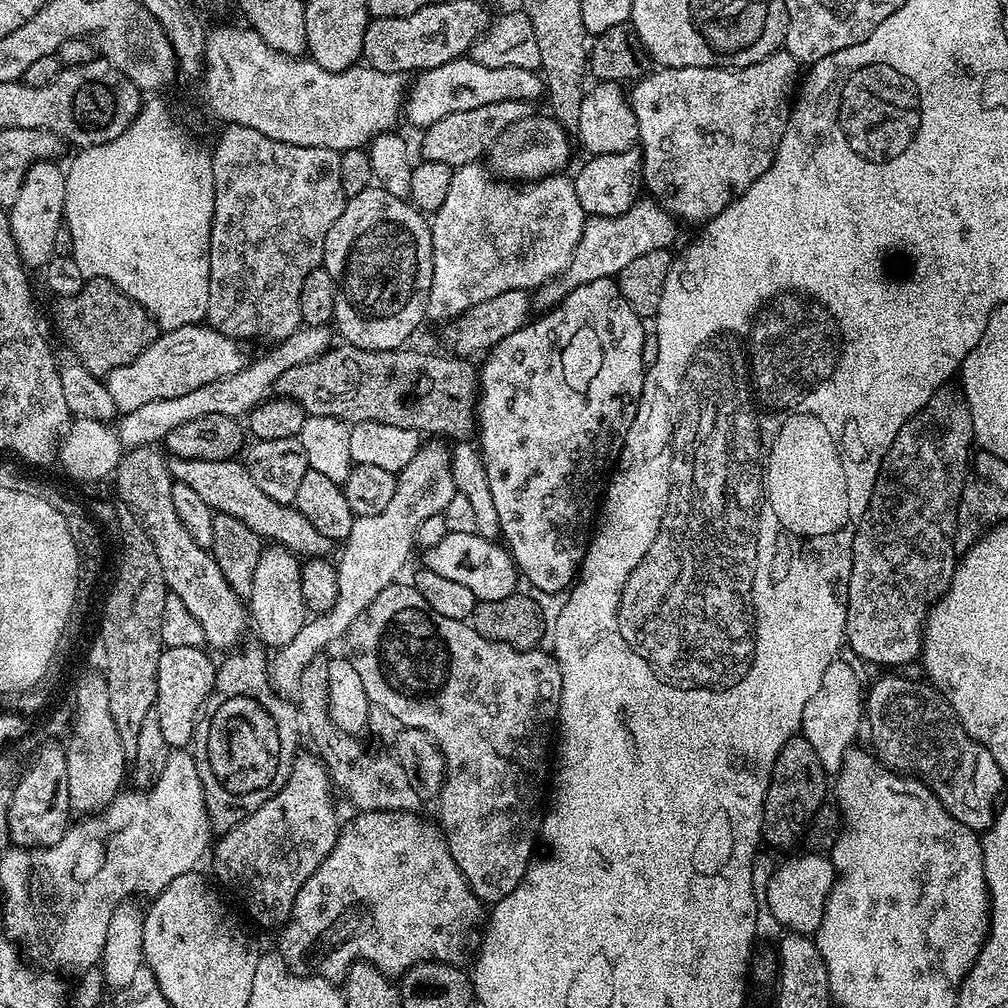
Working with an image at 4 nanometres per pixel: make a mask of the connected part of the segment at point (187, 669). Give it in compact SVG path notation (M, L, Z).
M174 646L165 648L158 658L158 694L154 715L162 726L162 735L166 737L169 749L187 749L194 739L197 719L208 703L208 695L216 681L217 665L214 660L212 664L207 654L203 647Z

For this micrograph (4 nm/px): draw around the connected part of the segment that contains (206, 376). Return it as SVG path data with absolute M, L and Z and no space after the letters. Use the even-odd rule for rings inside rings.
M201 322L182 326L178 330L161 331L156 340L134 362L110 370L106 383L110 398L114 398L114 409L123 414L146 406L146 402L158 402L158 398L177 398L205 386L210 382L238 374L250 361L244 353L245 345Z

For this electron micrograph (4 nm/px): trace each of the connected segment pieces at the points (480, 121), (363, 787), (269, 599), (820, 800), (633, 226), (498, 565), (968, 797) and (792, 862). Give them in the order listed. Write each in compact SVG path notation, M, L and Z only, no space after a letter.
M527 100L490 102L490 106L477 106L475 110L458 110L423 129L419 155L430 162L446 162L453 170L462 164L475 164L503 132L514 126L514 122L522 122L533 112L533 105Z
M323 655L316 656L302 670L302 682L298 686L298 711L302 721L306 740L313 744L315 755L328 767L328 775L337 789L348 795L350 803L360 812L416 812L422 798L410 786L406 770L397 762L395 755L371 756L364 744L353 733L338 730L332 724L328 709L328 691L330 690L330 670L328 660Z
M268 546L260 553L258 570L254 570L254 586L252 587L252 595L250 597L250 620L254 625L254 632L256 628L257 634L260 635L258 637L259 643L267 646L269 649L272 647L272 650L279 650L286 647L294 638L294 634L298 634L298 630L302 630L304 625L306 609L304 599L302 598L300 565L301 561L293 553L289 552L287 548Z
M802 734L791 736L774 762L766 790L762 814L763 843L772 848L792 848L799 840L801 843L814 814L819 808L825 807L824 795L827 792L829 795L830 780L822 762L818 762L818 754L814 754L814 746L810 746Z
M651 198L637 200L626 214L617 216L593 216L585 219L582 238L570 258L570 266L561 276L547 280L543 286L535 289L534 304L537 309L551 310L583 284L594 282L598 278L616 278L629 262L634 262L641 254L650 254L650 250L671 249L676 240L676 217L670 215Z
M447 532L442 542L427 549L423 555L423 563L430 570L434 570L434 574L467 586L474 593L477 601L498 602L498 598L506 598L517 591L518 569L516 563L512 561L512 553L503 543L496 540L487 540L476 534Z
M884 674L881 680L876 680L866 692L866 736L872 739L871 751L885 768L891 768L905 776L914 776L923 780L935 796L946 806L946 810L962 826L974 830L978 834L988 831L992 820L996 817L1000 795L1004 792L1006 777L1000 772L998 762L962 726L962 722L954 714L954 710L946 702L941 692L937 692L931 684L916 680L907 680L900 674Z
M813 852L805 853L794 856L773 869L770 882L764 893L764 899L766 899L764 904L783 929L795 935L812 936L821 925L825 904L832 892L837 874L827 855Z

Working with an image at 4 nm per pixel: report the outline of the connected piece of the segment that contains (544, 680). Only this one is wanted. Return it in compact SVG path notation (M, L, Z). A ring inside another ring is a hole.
M393 582L390 586L386 586L386 590L382 590L382 594L378 594L378 598L374 598L374 602L370 602L370 606L366 606L366 610L362 614L358 614L358 618L349 626L346 637L346 645L348 644L346 656L352 661L354 670L358 670L358 675L362 677L362 686L366 686L369 705L376 707L377 704L378 707L384 708L386 715L393 716L397 720L397 725L424 730L426 734L430 734L430 738L434 738L434 742L442 750L444 785L438 797L440 831L443 832L450 854L454 858L458 870L462 870L470 890L485 905L491 906L502 898L506 898L506 894L510 894L510 890L514 890L518 886L518 882L522 882L538 848L540 826L546 811L546 785L550 780L548 747L551 744L553 747L554 729L557 727L560 714L562 674L556 657L547 651L519 652L516 648L506 646L502 642L490 642L490 638L482 638L482 634L478 634L478 630L474 630L469 621L446 618L444 615L438 614L426 603L426 598L422 598L422 594L418 594L418 590L412 587L411 583L400 583Z

